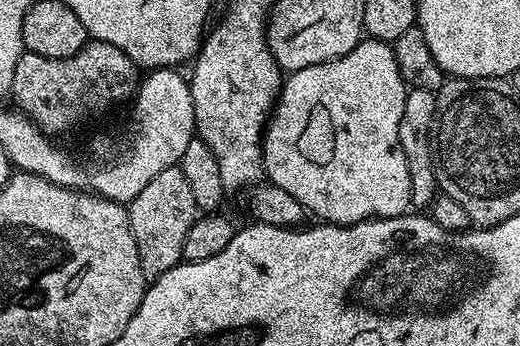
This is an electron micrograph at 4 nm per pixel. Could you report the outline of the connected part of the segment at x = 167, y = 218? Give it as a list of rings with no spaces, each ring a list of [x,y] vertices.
[[[178,167],[161,169],[137,197],[133,197],[127,207],[129,225],[137,241],[137,253],[141,257],[143,274],[154,277],[173,269],[183,259],[183,242],[189,225],[197,217],[197,208],[193,201],[193,192],[189,190],[189,180]]]

